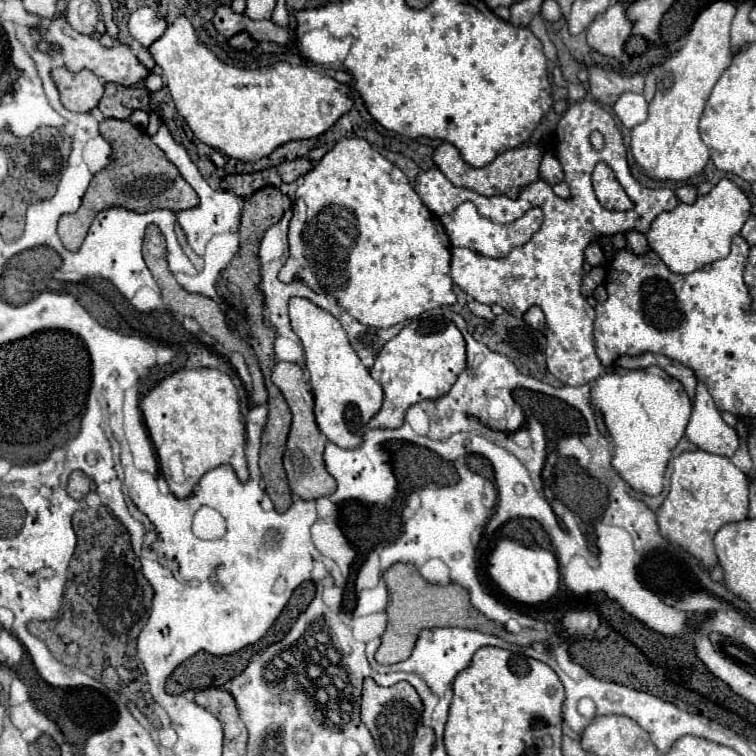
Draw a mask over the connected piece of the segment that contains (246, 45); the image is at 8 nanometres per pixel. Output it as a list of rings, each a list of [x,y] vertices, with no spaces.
[[[239,33],[239,35],[231,37],[229,43],[231,43],[235,49],[251,49],[251,47],[255,45],[255,41],[253,41],[247,33]]]

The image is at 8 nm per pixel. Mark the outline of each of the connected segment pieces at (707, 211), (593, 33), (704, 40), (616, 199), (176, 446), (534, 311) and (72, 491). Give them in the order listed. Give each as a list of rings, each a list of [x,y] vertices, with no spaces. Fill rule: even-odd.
[[[721,179],[709,195],[699,197],[693,205],[679,203],[673,211],[661,213],[645,237],[649,241],[649,247],[653,247],[653,251],[661,257],[671,273],[693,273],[703,265],[727,257],[731,239],[741,231],[749,215],[751,203],[747,195],[729,179]]]
[[[611,5],[603,15],[587,27],[587,43],[601,55],[621,57],[627,37],[631,35],[631,21],[625,15],[623,5]]]
[[[715,1],[699,13],[685,43],[671,55],[657,75],[657,93],[649,103],[649,119],[631,131],[631,153],[651,179],[687,181],[705,171],[709,149],[699,135],[699,117],[711,95],[711,89],[731,65],[729,29],[735,15],[735,5]]]
[[[599,163],[593,171],[593,189],[599,203],[605,209],[613,211],[626,211],[631,209],[631,199],[623,191],[623,187],[615,181],[615,175],[607,165]]]
[[[181,369],[165,377],[147,397],[141,399],[141,413],[149,437],[159,457],[161,473],[167,479],[171,493],[179,499],[193,495],[199,479],[219,465],[231,465],[237,479],[249,479],[245,459],[245,425],[241,423],[239,393],[229,375],[217,369]],[[179,453],[183,457],[185,481],[175,483],[169,475],[169,457]]]
[[[531,307],[527,313],[525,313],[525,323],[531,325],[533,329],[539,329],[543,331],[545,329],[545,315],[539,307]]]
[[[73,471],[71,477],[69,477],[67,493],[69,493],[73,499],[83,499],[89,491],[91,491],[91,479],[89,479],[83,471]]]

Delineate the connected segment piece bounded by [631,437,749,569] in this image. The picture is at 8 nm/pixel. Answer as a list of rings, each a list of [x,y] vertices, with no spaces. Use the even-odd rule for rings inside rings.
[[[685,437],[673,449],[673,457],[677,459],[673,459],[669,495],[667,495],[667,489],[657,497],[647,497],[643,493],[631,493],[631,495],[647,503],[653,511],[661,507],[657,511],[661,535],[667,537],[671,543],[683,547],[687,553],[691,553],[705,567],[711,569],[717,563],[717,555],[713,549],[713,537],[719,531],[719,527],[747,519],[749,485],[747,485],[747,475],[741,469],[737,469],[727,457],[705,453],[699,449],[695,451],[695,449],[697,447],[691,445]],[[685,451],[691,451],[691,453],[685,453]]]

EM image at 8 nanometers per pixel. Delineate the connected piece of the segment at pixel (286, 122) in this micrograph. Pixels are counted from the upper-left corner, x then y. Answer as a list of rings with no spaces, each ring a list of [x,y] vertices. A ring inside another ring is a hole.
[[[183,15],[149,47],[149,53],[163,69],[175,107],[195,137],[239,161],[257,161],[271,155],[279,145],[317,137],[353,107],[347,89],[315,67],[293,67],[279,61],[271,67],[245,69],[223,63],[205,43],[199,43],[191,21]]]

